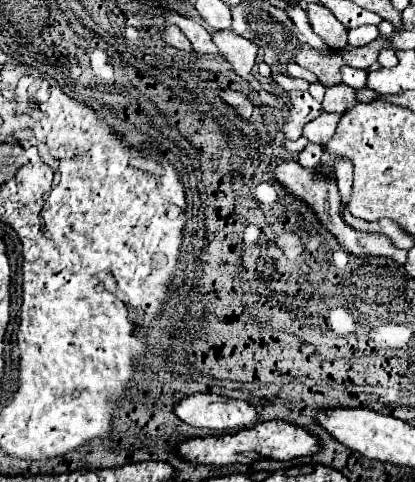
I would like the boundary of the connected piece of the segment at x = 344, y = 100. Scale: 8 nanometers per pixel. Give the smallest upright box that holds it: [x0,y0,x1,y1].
[322,84,360,114]

